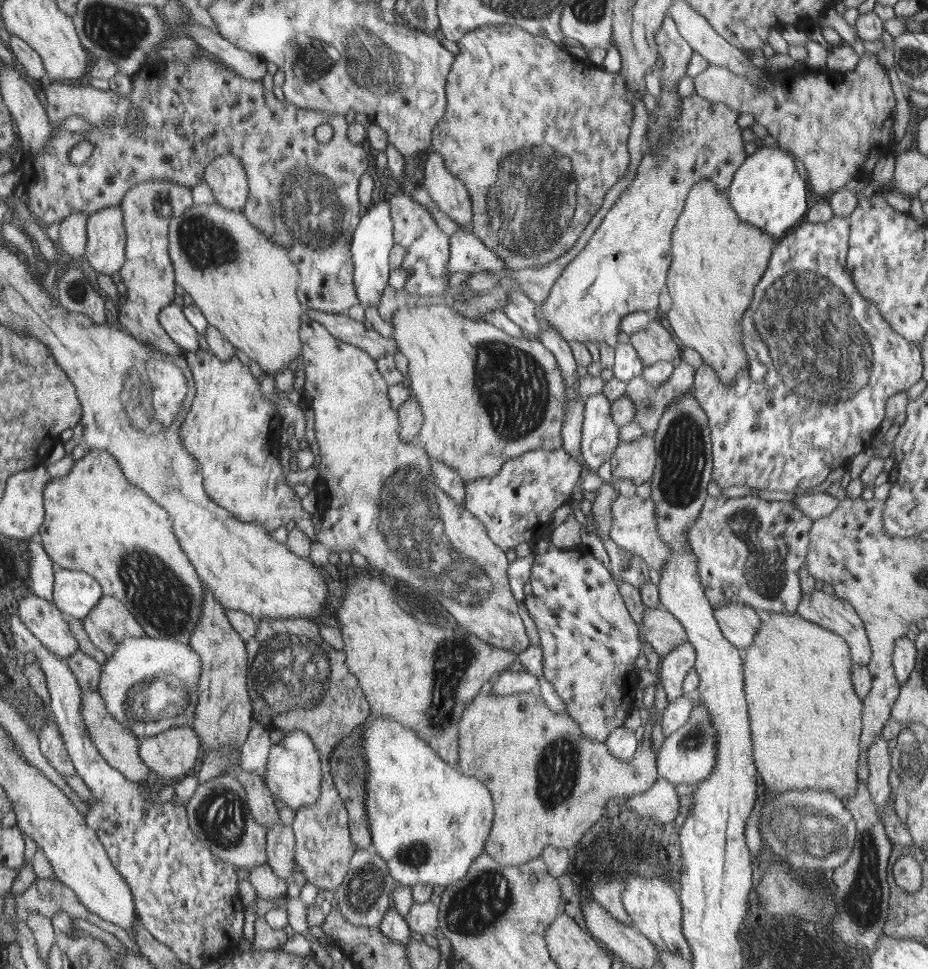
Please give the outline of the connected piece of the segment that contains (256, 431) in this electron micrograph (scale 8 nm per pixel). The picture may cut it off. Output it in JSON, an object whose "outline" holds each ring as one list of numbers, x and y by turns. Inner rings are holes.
{"outline":[[198,348,198,350,196,351,186,351,184,356,193,374,195,387,196,387,196,394,193,399,192,406,190,406,190,411,188,412,187,417,185,418,184,422,180,424,179,434,183,440,183,444,184,444,183,448,186,449,188,453,191,453,191,456,196,461,198,461,198,464,200,464,200,466,202,466,203,488,206,490,207,496,212,498,212,500,214,500,216,504,219,504,220,506,222,506,222,508,227,509,228,512,230,512,234,517,238,518,240,521,259,523,260,525,263,526,263,529,267,530,268,533,271,533,272,531,277,530,280,526,286,526,290,521,295,521,295,522,298,522,298,526,301,528,302,531,304,531,306,534,309,534,312,538,314,538,315,529,314,529,314,526,312,526,311,515,308,514,308,512,305,512,304,510,302,510,302,508,300,508,300,502,302,499,298,498,297,494,294,494,294,488,290,488,290,486,288,486,288,484,284,482,284,476,282,476,282,468,280,468,280,464,278,464,278,458,274,460,274,446,272,446,272,444,276,444,276,456,280,456,280,461,281,461,281,452,286,448,286,445,281,442,281,432,283,430,283,427,282,427,282,424,280,424,278,420,276,420,276,408,274,408,274,406,272,406,272,404,270,404,268,400,264,400,264,416,262,416,262,390,260,390,260,378,254,378,254,376,252,376,252,372,250,368,244,365,240,361,240,359,238,359,238,357,236,356,232,356,232,358,230,358,230,360,228,361,223,361,223,360,220,360,219,357,217,357,215,353,212,352,212,350,210,349,202,350,201,348]]}

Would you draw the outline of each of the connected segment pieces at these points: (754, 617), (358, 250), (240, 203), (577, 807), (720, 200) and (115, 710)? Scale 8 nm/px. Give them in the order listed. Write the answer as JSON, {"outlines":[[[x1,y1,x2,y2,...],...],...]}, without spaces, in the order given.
{"outlines":[[[726,603,715,608,715,618,723,635,736,647,745,650,762,626,762,613,748,604]],[[380,199,373,203,361,216,359,227,356,228,355,240,352,240,352,253,355,258,355,286,360,304,364,310,369,306,378,306,382,289,388,285,390,251,394,246,393,222,390,216,390,203]],[[230,153,218,155,208,163,203,180,210,186,214,200,220,206,233,211,244,208,248,200,248,182,238,157]],[[485,689,480,692,471,701,470,708,464,710,464,715,460,716,459,723,459,762,458,766,465,774,482,780,487,785,492,795,492,800,495,801,495,816,494,822,492,822,492,830,490,830,490,836,488,836,487,844,484,846,485,854,495,857,500,864,508,866,516,866,516,864,524,864,529,860,540,857,543,854,543,848,548,847,560,847,562,849,574,850,583,834,590,829,590,826,596,824,602,816,602,810,604,806,608,808,606,802,614,797,627,797,638,795,646,792,650,787,655,784,655,780,658,778,658,768,656,768,657,755,654,754,654,748,651,748,651,739,642,740,638,742,638,748,636,748,636,754,630,761,622,761,621,759,612,756,612,753,608,750,608,746,604,742,598,742,598,740,592,740,583,736,576,720,572,720,570,716,563,715,550,710,542,696,539,696,536,692,528,693,514,693,510,695,500,695,492,693]],[[700,180,691,189,687,199,688,208,684,207,684,216,679,216,680,224,675,224,676,264,671,264,668,272,667,308,663,318,681,347,696,350,703,362,714,368,716,376,720,376,720,380,730,386,736,374,748,362,748,355,740,341,740,320,743,320,742,314,751,306,755,286,767,271,774,238,768,232,741,221,735,209,730,208,728,196,720,192,712,180]],[[129,637,102,662,97,690,112,716,141,739,183,725,192,726,199,704,200,672,200,655,190,644,168,637]]]}

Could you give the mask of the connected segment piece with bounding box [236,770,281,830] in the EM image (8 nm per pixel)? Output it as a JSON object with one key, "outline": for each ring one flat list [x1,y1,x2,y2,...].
{"outline":[[240,770,236,773,236,777,244,787,252,816,256,821,264,825,266,830,270,829,274,823,281,822,272,793,262,781,262,774,256,771]]}

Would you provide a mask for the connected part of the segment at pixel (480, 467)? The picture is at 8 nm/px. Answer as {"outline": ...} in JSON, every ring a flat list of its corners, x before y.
{"outline":[[450,303,426,306,402,306,402,308,398,308,394,312,394,318,392,318,392,336,396,341,398,351,408,359,407,383,412,396,422,405,423,415,426,417,426,422,423,423,417,441,422,444,423,448,427,449,428,456,434,461,444,463,456,471,464,484,474,479,494,479,498,477,499,472,503,470,504,464,507,464,508,460,516,459,518,456,527,454,529,451,536,451,538,449,558,451,562,449,564,408,567,408,567,385,564,384,563,371,559,367,558,361,554,360,554,353,542,344,538,338,516,338,486,320,468,320,468,318,460,316]]}

